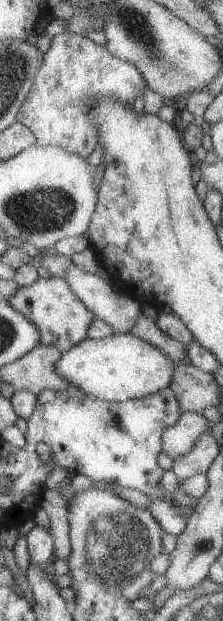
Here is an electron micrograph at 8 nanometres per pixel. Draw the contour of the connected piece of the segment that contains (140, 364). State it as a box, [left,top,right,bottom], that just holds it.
[55,334,175,402]

